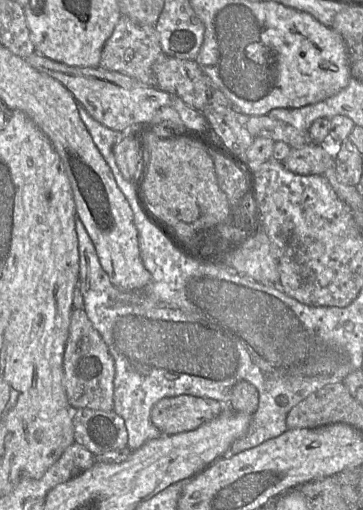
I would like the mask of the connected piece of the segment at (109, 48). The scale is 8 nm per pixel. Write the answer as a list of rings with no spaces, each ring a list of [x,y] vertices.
[[[121,16],[105,43],[99,67],[132,77],[145,85],[154,85],[154,63],[164,55],[155,26],[142,26]]]

